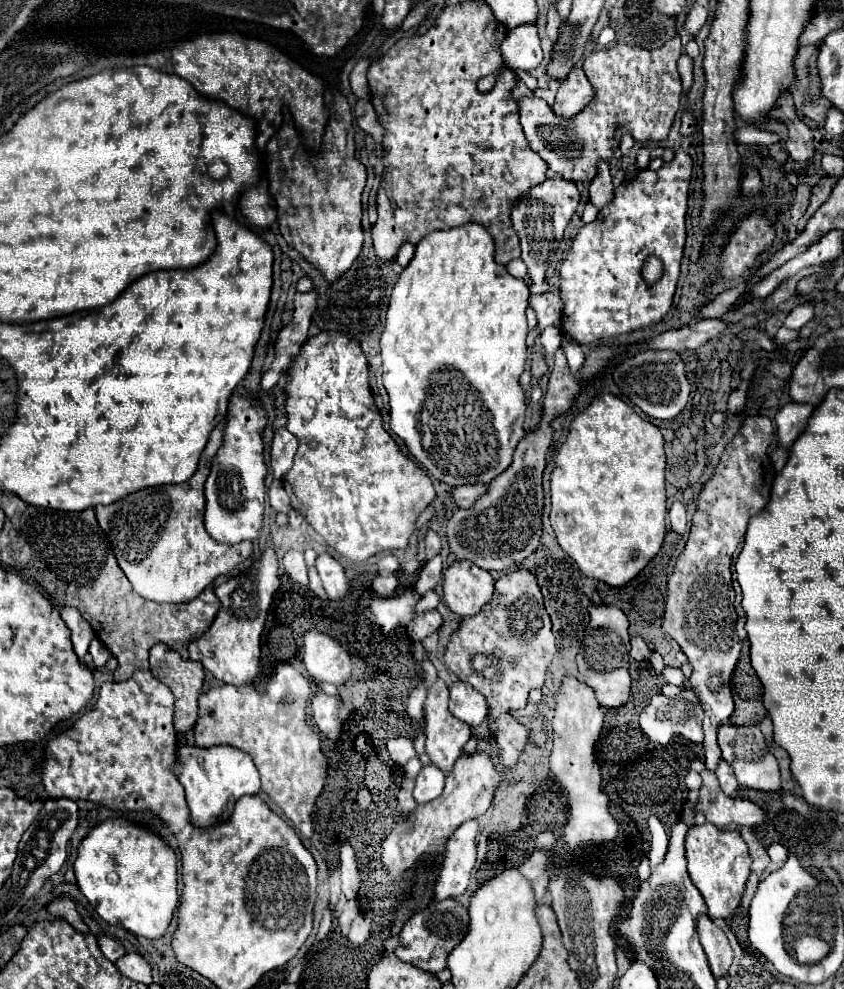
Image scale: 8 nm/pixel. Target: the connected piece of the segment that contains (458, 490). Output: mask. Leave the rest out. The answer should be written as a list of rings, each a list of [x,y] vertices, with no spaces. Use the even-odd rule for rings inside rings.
[[[487,483],[481,485],[463,485],[463,487],[455,487],[453,489],[453,501],[457,503],[457,507],[471,507],[479,501],[479,497],[485,495],[487,491]]]

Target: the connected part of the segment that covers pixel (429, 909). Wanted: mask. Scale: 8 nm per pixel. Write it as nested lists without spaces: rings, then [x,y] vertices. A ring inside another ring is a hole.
[[[453,899],[433,901],[425,909],[413,913],[409,921],[403,925],[399,933],[399,945],[395,949],[395,955],[401,961],[411,963],[423,971],[439,973],[447,967],[447,955],[451,953],[451,949],[465,937],[467,925],[469,925],[469,915],[463,905],[459,905]]]

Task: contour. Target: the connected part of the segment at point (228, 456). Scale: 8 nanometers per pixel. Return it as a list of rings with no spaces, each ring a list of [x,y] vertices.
[[[235,391],[229,401],[227,417],[223,445],[211,461],[211,473],[205,481],[205,529],[215,541],[237,545],[241,541],[255,541],[263,535],[267,465],[261,431],[267,423],[267,415],[263,407],[253,403],[247,391]]]

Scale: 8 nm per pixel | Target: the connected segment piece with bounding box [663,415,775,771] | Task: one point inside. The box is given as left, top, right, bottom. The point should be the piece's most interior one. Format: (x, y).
(699, 614)

